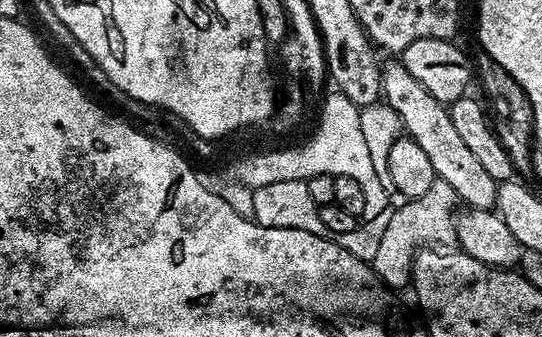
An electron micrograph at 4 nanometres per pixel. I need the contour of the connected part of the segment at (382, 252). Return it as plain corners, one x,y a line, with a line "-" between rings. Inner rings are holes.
437,180
430,192
426,192
426,196
405,201
400,205
404,206
391,211
392,219
385,224
384,231
376,242
376,251
372,254
372,263
370,262
372,273
388,288
409,285
412,259
416,257
417,250
429,244
448,244
453,241
454,211
457,209
458,199
450,184

